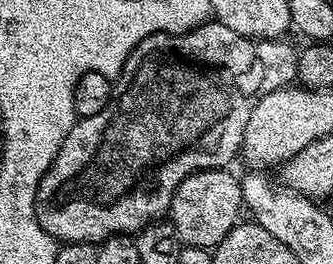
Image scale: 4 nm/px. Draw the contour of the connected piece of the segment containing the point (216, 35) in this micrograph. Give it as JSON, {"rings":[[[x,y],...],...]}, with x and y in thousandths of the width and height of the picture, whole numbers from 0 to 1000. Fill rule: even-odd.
{"rings":[[[649,80],[598,95],[580,117],[565,117],[547,133],[505,133],[498,117],[477,117],[468,133],[417,155],[417,174],[447,178],[447,223],[508,223],[508,239],[447,239],[447,254],[435,254],[435,239],[399,239],[399,254],[387,254],[387,269],[363,269],[363,280],[348,288],[360,314],[399,314],[399,330],[363,330],[363,375],[351,375],[351,436],[285,428],[285,443],[234,447],[222,462],[213,504],[201,504],[165,610],[126,670],[111,720],[111,833],[117,852],[129,852],[141,886],[186,924],[273,920],[300,928],[330,894],[348,894],[354,883],[417,883],[450,845],[474,841],[505,803],[526,716],[538,716],[538,701],[562,667],[589,648],[685,636],[688,614],[706,595],[715,598],[724,538],[742,489],[742,458],[754,458],[754,428],[772,386],[790,367],[802,367],[802,352],[814,352],[841,330],[871,326],[889,303],[898,193],[889,174],[880,182],[865,163],[868,155],[856,140],[841,148],[718,140],[718,125],[703,125],[700,114],[682,110],[682,95]]]}

